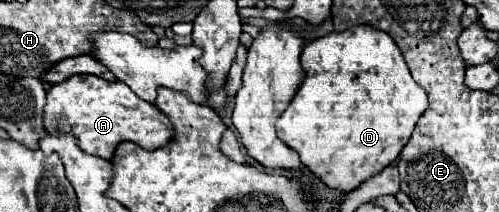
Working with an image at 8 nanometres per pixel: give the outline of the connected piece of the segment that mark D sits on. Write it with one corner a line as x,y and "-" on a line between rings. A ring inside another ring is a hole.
355,26
351,30
345,30
345,32
331,32
323,38
317,38
309,44
305,44
305,50
301,52
301,68
305,72
305,78
303,78
303,84
301,88
297,90
295,98
291,100
291,104
287,106
287,110
279,116
277,120
277,136
279,140
283,140
289,148
293,148
299,156
301,156
301,162
303,166
307,166
323,184
327,184
329,188
333,190
341,190
341,192
353,192
357,190
365,180
369,180
371,176
379,174
383,168
387,168
389,164
393,164
399,156
399,152
403,150
403,146
409,142
415,126
417,126
417,120
421,118
421,114
427,110
427,94
423,88
417,86
417,82
411,78
411,72
407,70
407,64
399,52
399,48
395,46
395,42
383,34
381,30
375,30
373,26

